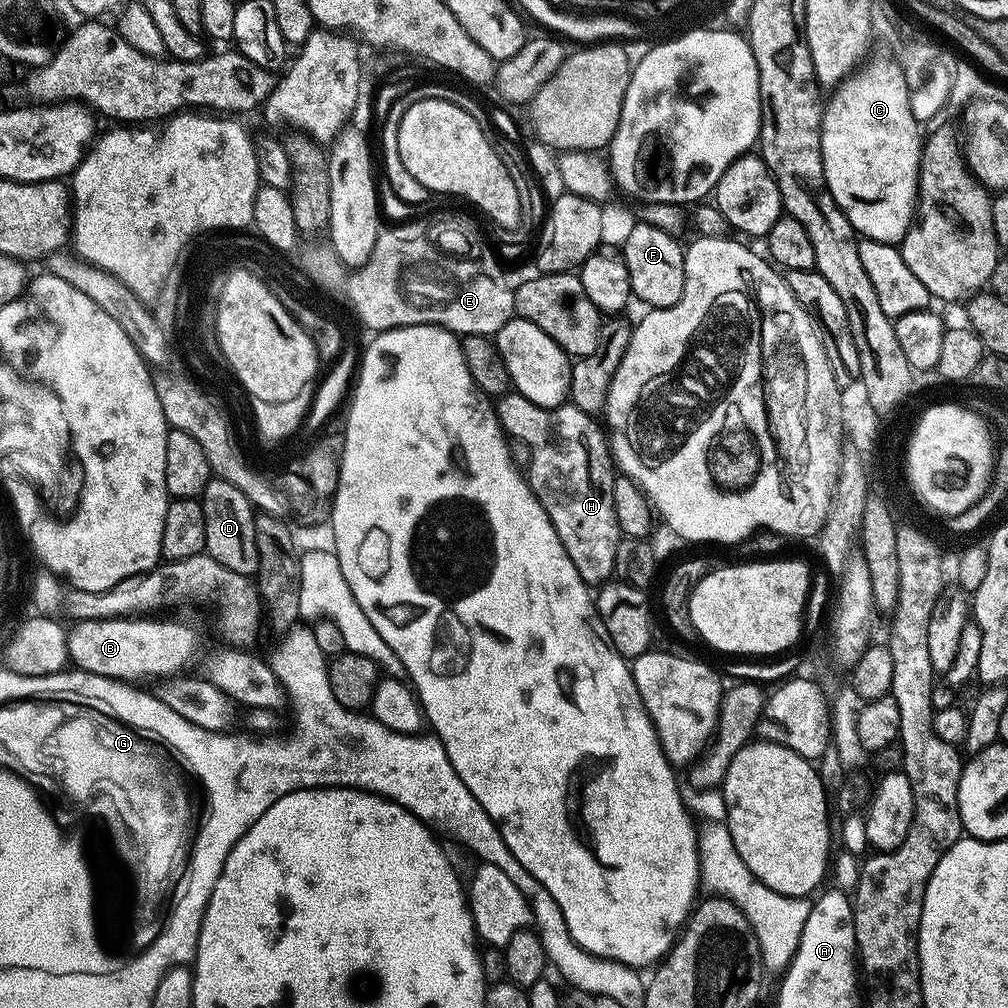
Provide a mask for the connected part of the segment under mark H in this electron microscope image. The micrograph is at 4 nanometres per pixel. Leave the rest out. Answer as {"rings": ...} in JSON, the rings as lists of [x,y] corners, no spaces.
{"rings":[[[515,390],[499,397],[494,407],[505,433],[513,441],[521,440],[532,451],[528,472],[526,468],[526,479],[538,502],[542,502],[554,530],[558,530],[558,538],[562,546],[566,546],[566,554],[570,554],[570,562],[574,562],[584,583],[599,586],[611,581],[616,571],[616,555],[622,539],[614,510],[614,486],[618,476],[614,471],[609,437],[603,427],[600,429],[596,425],[597,417],[593,413],[578,410],[578,406],[571,402],[559,404],[557,408],[543,408]]]}

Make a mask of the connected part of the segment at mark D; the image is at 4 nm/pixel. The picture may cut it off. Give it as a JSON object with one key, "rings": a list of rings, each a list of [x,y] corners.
{"rings":[[[213,478],[209,480],[203,496],[199,497],[202,514],[206,518],[206,542],[204,552],[213,556],[222,566],[243,576],[252,576],[258,566],[256,545],[256,518],[252,504],[230,482]]]}

